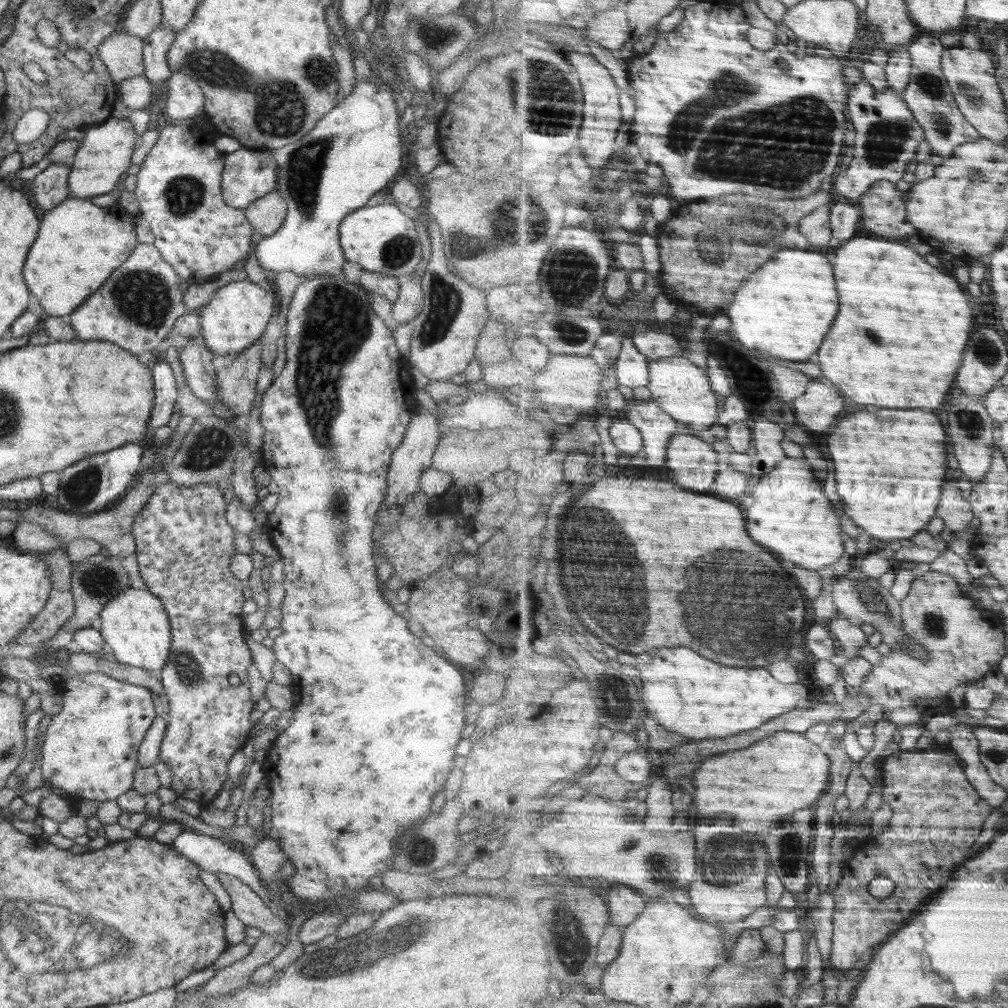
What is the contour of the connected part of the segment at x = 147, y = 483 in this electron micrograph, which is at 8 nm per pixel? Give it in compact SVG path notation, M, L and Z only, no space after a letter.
M152 470L137 474L137 478L129 490L123 493L123 497L106 511L98 511L88 515L72 515L60 510L58 507L56 507L56 510L50 510L46 506L28 508L27 503L20 505L23 505L26 516L32 521L23 519L23 516L22 521L40 525L40 527L57 537L62 546L68 546L70 542L78 538L90 538L104 546L112 557L124 558L135 553L135 538L131 530L136 516L144 508L144 505L148 503L150 495L152 495L157 486L153 481L154 476L155 473L152 473Z

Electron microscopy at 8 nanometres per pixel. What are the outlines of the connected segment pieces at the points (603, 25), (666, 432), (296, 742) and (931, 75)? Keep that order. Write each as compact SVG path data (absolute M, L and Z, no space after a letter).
M625 7L596 16L596 20L588 26L588 36L600 42L604 48L620 54L632 37L632 22Z
M654 398L633 402L627 410L630 421L640 428L645 438L644 452L648 464L664 466L668 460L668 446L676 434L679 421Z
M320 275L312 280L304 281L299 284L296 288L292 301L289 305L287 314L287 326L286 326L286 364L285 368L282 370L280 375L276 377L272 381L270 387L265 390L262 395L262 400L260 400L260 412L261 412L261 424L264 427L264 435L262 437L262 465L265 467L267 471L270 472L272 476L272 481L276 482L276 486L278 486L278 499L277 503L274 506L274 510L267 516L266 528L267 534L269 538L272 540L274 546L276 546L280 556L282 556L282 561L284 562L283 569L285 573L285 577L283 578L283 587L285 588L285 597L280 606L282 610L282 621L281 621L281 633L279 636L274 638L274 645L271 648L276 655L278 661L280 661L292 675L294 682L288 687L293 693L293 706L292 711L294 711L294 717L290 722L290 725L282 732L282 734L278 735L276 740L273 742L273 745L269 749L269 755L264 761L264 769L263 773L265 774L265 778L269 783L269 791L271 792L270 797L266 802L266 811L269 816L269 823L272 825L271 832L267 835L270 836L272 840L275 840L280 845L280 849L282 849L286 855L288 855L288 861L290 861L295 866L295 871L292 875L288 876L286 880L282 879L282 884L286 884L290 891L293 892L299 899L304 901L316 903L316 902L328 902L331 904L332 901L336 901L344 896L350 896L356 892L358 889L364 889L364 887L370 885L370 877L372 876L382 876L384 871L388 871L388 869L392 868L392 859L394 859L394 854L396 854L396 846L392 846L392 840L398 836L398 830L402 830L402 828L406 829L408 827L412 827L412 825L416 824L408 824L408 822L418 822L420 818L424 818L424 814L428 814L428 810L430 810L430 800L432 800L432 796L442 788L442 784L444 784L444 780L446 780L446 776L448 776L448 772L452 770L452 758L454 758L454 748L456 748L456 744L458 744L458 740L460 740L460 730L462 730L462 726L464 726L464 680L462 680L462 676L460 676L460 672L458 670L454 670L454 666L452 664L448 664L446 660L444 660L444 656L436 649L430 648L426 646L421 638L416 637L416 635L410 632L408 629L407 619L404 618L401 614L398 614L392 610L392 604L388 604L384 600L382 596L382 592L380 592L379 584L380 581L376 577L376 568L375 568L375 543L373 542L373 532L375 531L375 523L376 523L376 514L378 514L378 510L380 510L380 506L382 506L382 502L384 502L384 496L386 496L386 488L388 488L387 481L387 473L389 470L389 464L392 460L392 453L396 450L396 447L402 443L402 439L404 439L404 433L407 433L408 425L410 424L410 419L414 412L420 410L416 400L416 390L419 385L418 378L414 375L414 372L405 372L402 368L404 366L404 358L400 354L398 347L396 346L395 339L391 335L392 327L389 323L384 322L374 311L370 305L369 293L360 287L358 284L351 284L345 282L342 277L334 277L329 279L326 275Z
M925 32L911 44L914 66L905 98L910 108L914 110L916 118L920 120L920 124L924 126L932 152L952 158L960 146L980 140L983 134L966 118L959 107L955 92L943 68L946 49L947 45L941 40L939 33Z

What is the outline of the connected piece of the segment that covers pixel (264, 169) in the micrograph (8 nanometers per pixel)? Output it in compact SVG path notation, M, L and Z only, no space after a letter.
M240 147L224 155L222 171L222 201L231 208L246 209L257 199L277 189L277 166L274 156L268 150Z

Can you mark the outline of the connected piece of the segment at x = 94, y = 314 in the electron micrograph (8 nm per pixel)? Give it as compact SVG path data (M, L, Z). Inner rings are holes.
M138 242L130 258L120 268L116 268L116 272L112 272L102 288L98 288L84 304L80 304L80 308L72 312L68 322L76 330L78 340L82 338L80 341L110 341L137 357L144 352L155 352L171 335L176 319L190 308L183 301L184 290L180 288L183 283L174 268L162 259L154 244Z

